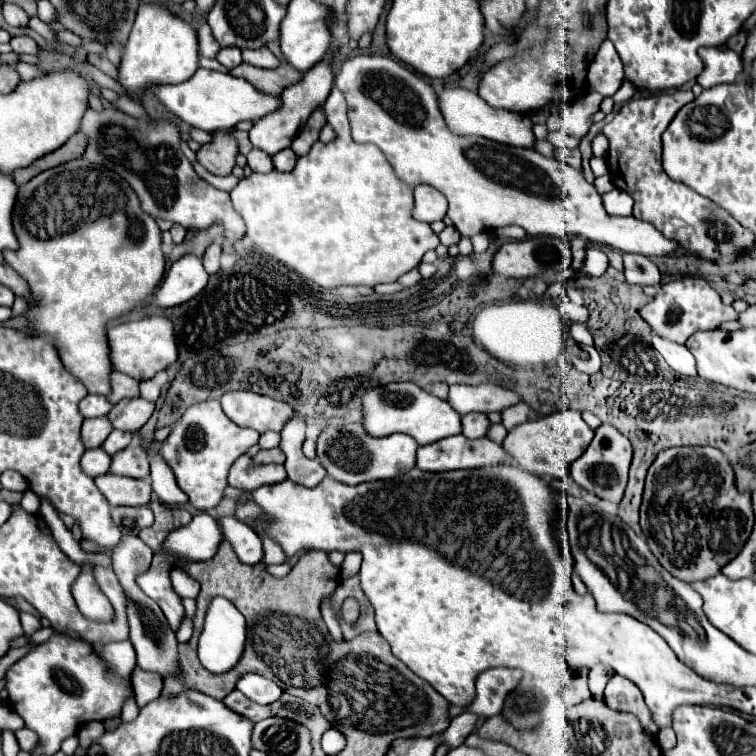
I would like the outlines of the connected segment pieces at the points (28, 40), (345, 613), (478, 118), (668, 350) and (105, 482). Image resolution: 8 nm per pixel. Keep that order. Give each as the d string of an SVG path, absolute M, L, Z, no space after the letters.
M28 35L12 37L10 47L12 47L12 51L16 51L16 53L30 53L30 55L36 55L36 53L38 53L36 41L34 41L32 37L28 37Z
M346 599L346 601L342 603L340 617L342 617L342 621L346 621L346 623L354 623L354 621L358 619L358 601L356 601L356 599Z
M444 89L444 91L440 91L438 99L440 99L440 111L442 111L448 127L458 135L478 135L478 137L494 139L504 145L524 147L524 149L532 149L536 143L536 137L532 133L532 121L528 115L494 109L484 99L480 99L478 93L466 91L466 89Z
M652 337L652 347L664 357L664 361L682 377L696 377L696 361L692 353L686 349L686 345L678 345L672 341L666 341L662 337Z
M100 475L94 479L100 493L108 499L114 507L138 507L150 503L150 485L142 479L120 477L120 475Z

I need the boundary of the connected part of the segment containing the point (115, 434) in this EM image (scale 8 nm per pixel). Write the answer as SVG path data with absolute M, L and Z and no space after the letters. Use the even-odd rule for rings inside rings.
M112 431L110 435L108 435L108 439L100 445L102 449L106 449L106 453L118 453L120 449L124 449L124 447L128 447L130 445L130 441L132 441L132 433L124 433L124 431Z

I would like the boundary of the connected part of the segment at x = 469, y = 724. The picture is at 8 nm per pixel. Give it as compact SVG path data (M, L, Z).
M464 711L464 713L462 713L462 715L458 715L458 717L454 717L454 719L450 721L448 729L446 729L444 733L440 733L442 743L444 743L444 745L448 745L450 749L454 749L454 747L462 745L462 743L464 743L464 739L468 737L468 733L472 731L472 727L474 727L476 719L478 719L478 715L468 713L468 711Z

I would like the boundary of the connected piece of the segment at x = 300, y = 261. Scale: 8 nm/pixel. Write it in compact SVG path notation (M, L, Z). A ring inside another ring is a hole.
M332 89L330 97L322 105L322 111L327 123L332 125L336 139L330 143L314 143L310 153L298 157L296 167L288 173L252 173L250 177L240 179L240 183L232 189L234 211L244 219L248 229L246 235L250 235L266 255L324 289L340 285L376 287L378 283L398 281L400 275L418 267L422 255L436 249L440 239L428 223L414 221L412 189L394 177L394 171L382 151L374 145L360 145L352 139L350 123L346 119L346 101L340 89Z

